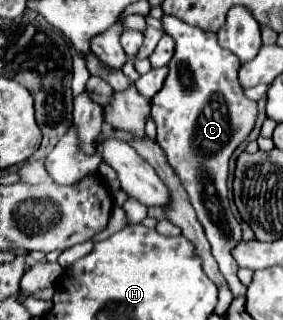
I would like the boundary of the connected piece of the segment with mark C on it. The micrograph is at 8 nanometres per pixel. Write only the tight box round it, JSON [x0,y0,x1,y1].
[151,16,257,296]

